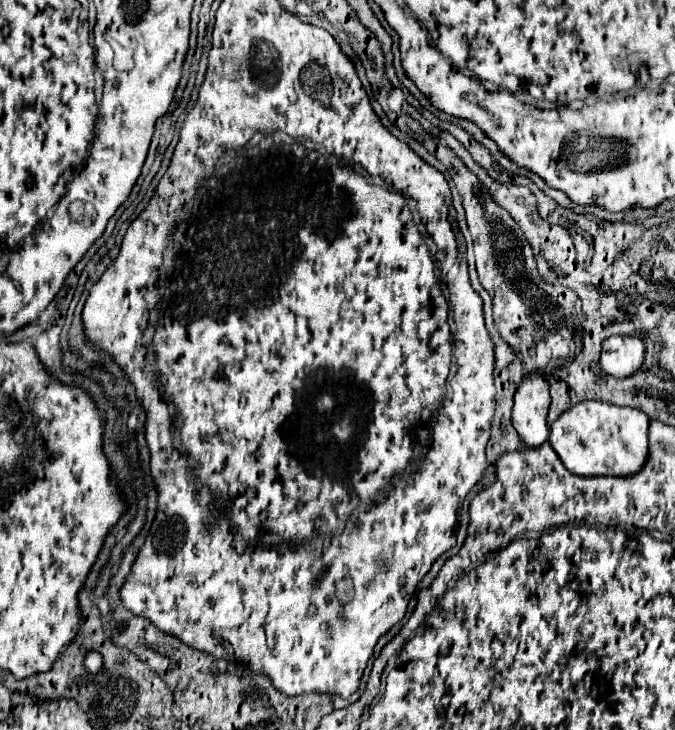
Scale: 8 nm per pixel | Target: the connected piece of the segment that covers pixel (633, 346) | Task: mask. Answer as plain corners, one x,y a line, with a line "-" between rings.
610,336
602,344
602,370
618,380
630,378
644,368
646,344
640,338

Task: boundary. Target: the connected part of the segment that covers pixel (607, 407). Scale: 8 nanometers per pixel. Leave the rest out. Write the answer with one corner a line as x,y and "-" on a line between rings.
580,402
560,414
560,418
550,426
548,442
554,452
558,452
562,464
576,476
630,476
646,462
648,422
650,418
638,408
622,408
606,402

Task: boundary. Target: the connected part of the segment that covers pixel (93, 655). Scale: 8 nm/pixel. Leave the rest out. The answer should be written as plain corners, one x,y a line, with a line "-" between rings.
90,652
85,658
84,665
89,673
96,674
102,669
102,656
98,652

